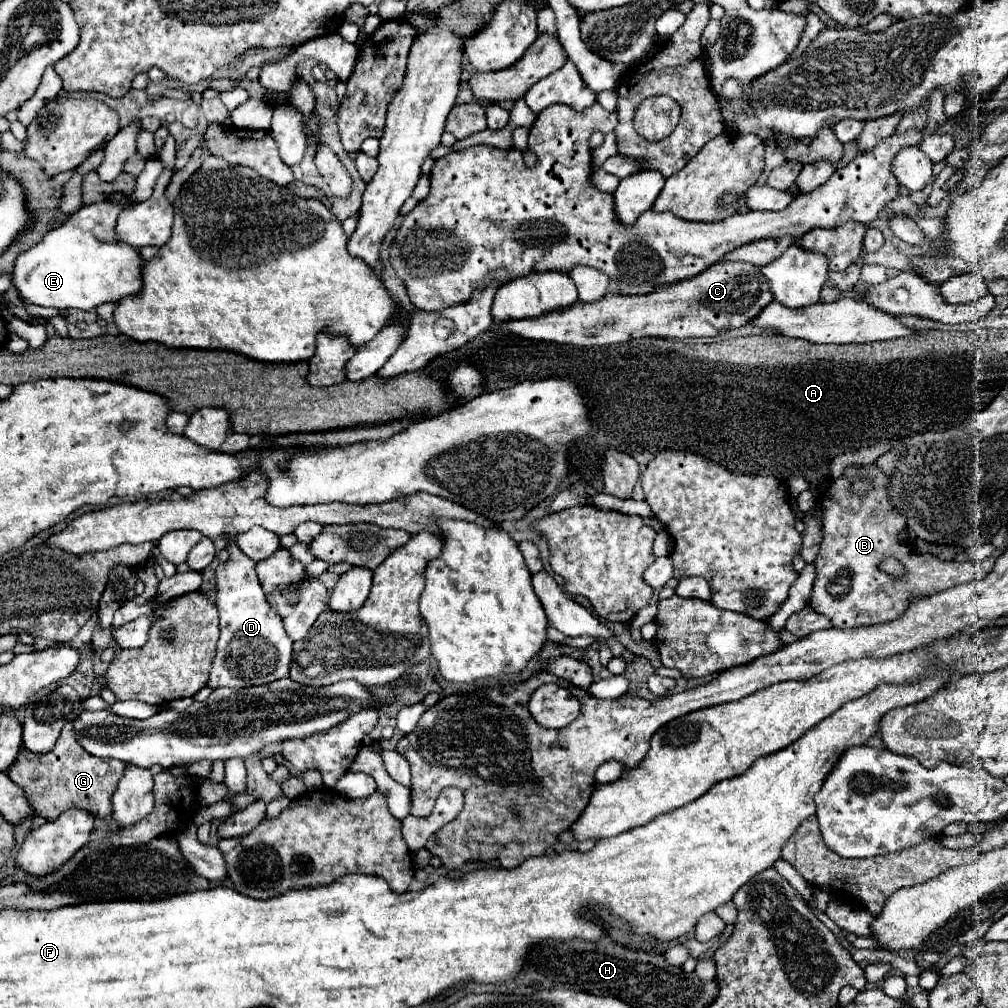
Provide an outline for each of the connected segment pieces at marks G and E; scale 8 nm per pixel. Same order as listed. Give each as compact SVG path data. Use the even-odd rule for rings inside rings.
M68 721L52 751L32 753L22 749L16 763L8 769L8 777L24 789L34 813L44 815L48 821L56 821L68 809L86 809L94 817L110 815L110 797L124 777L124 771L126 765L122 761L100 759L82 749L72 721Z
M100 201L94 205L84 205L76 213L72 213L60 227L46 233L36 245L22 251L14 261L12 285L18 291L18 297L26 305L54 307L54 309L94 309L100 303L112 301L116 303L120 297L134 295L140 291L140 255L138 249L132 249L114 235L114 221L120 213L122 205L114 205L110 201Z

